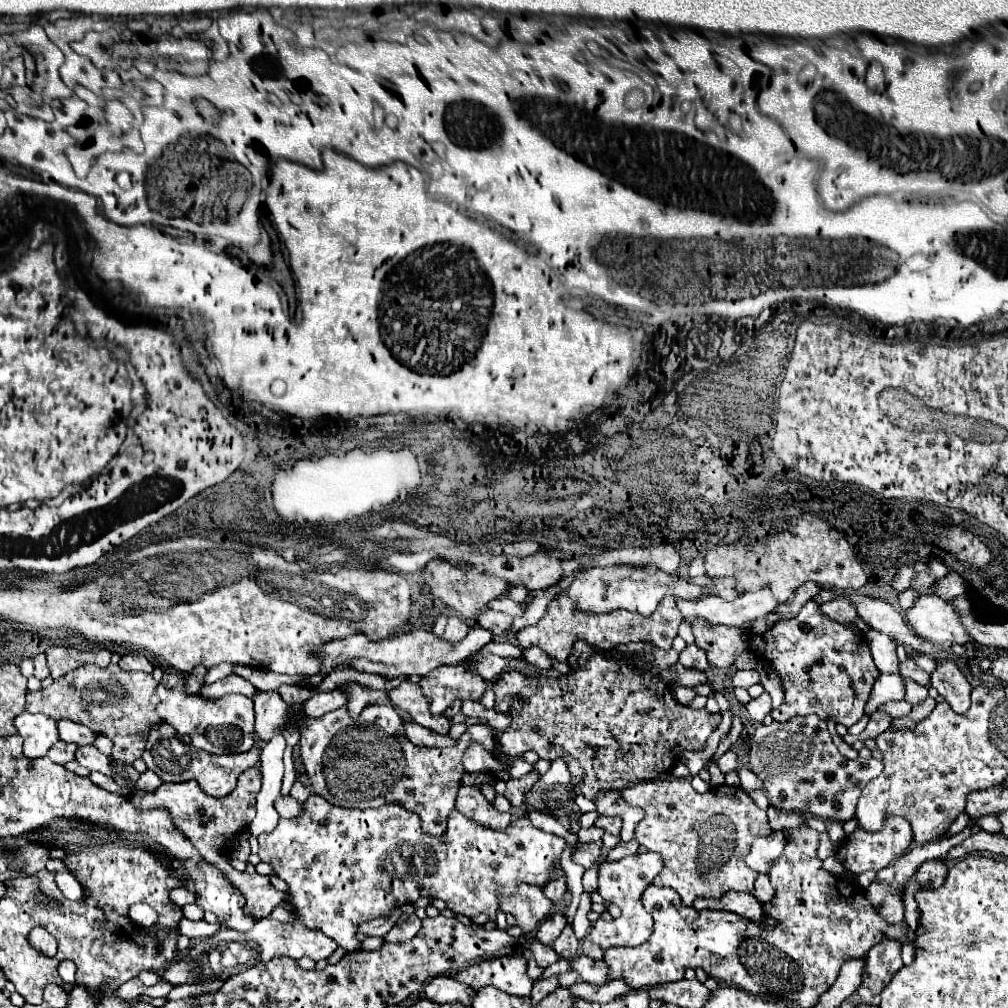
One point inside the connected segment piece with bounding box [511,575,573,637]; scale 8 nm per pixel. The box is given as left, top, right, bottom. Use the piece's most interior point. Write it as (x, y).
(536, 607)

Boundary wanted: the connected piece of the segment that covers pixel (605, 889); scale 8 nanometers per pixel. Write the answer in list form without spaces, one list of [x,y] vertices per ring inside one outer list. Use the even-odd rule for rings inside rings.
[[[653,851],[637,853],[631,857],[619,859],[619,861],[601,863],[601,867],[599,867],[599,895],[605,901],[619,905],[621,917],[617,917],[613,921],[597,921],[591,927],[591,931],[585,935],[585,939],[581,941],[583,955],[587,955],[591,959],[603,959],[603,951],[609,949],[611,945],[619,945],[619,943],[641,945],[649,939],[649,935],[653,931],[653,917],[645,911],[645,907],[641,903],[641,893],[657,877],[661,867],[663,867],[663,859],[661,859],[661,855],[657,855]]]

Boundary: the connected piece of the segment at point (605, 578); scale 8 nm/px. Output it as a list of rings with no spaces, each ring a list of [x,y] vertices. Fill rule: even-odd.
[[[605,567],[605,569],[589,569],[581,571],[575,581],[563,591],[565,597],[569,597],[575,603],[575,609],[581,613],[609,613],[617,609],[625,609],[643,617],[649,617],[657,603],[665,595],[681,597],[681,599],[697,599],[697,595],[705,595],[701,587],[697,587],[691,581],[685,581],[677,575],[663,573],[655,567]]]

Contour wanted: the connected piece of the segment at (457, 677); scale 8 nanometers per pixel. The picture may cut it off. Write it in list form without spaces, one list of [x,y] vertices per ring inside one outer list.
[[[491,641],[487,645],[487,651],[483,651],[483,655],[472,655],[465,663],[441,665],[437,671],[431,671],[429,675],[419,679],[419,687],[425,695],[425,699],[429,701],[429,711],[433,717],[439,717],[445,713],[445,709],[453,703],[453,701],[481,701],[487,684],[473,671],[469,671],[469,667],[473,667],[479,659],[483,659],[489,651],[501,657],[507,657],[505,651],[507,643],[495,643]]]

